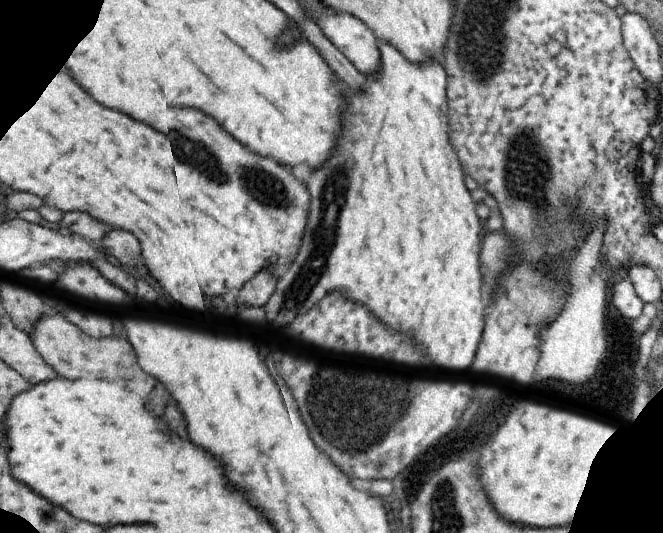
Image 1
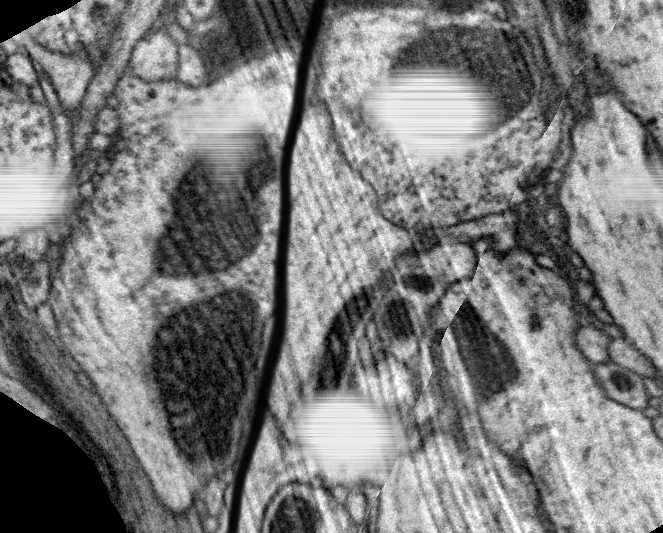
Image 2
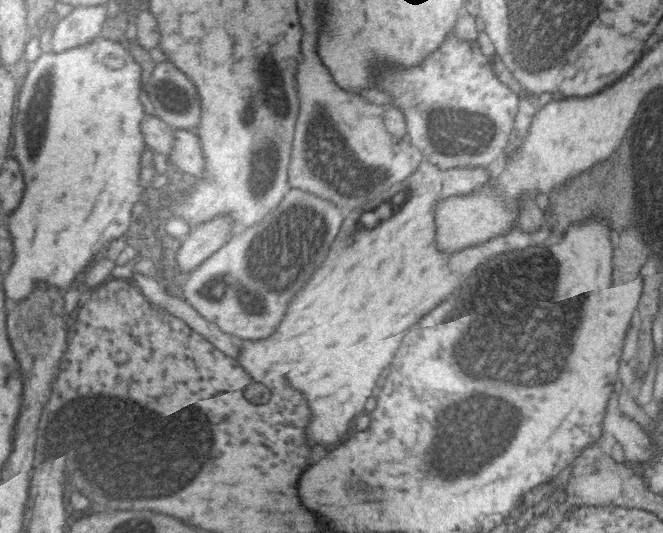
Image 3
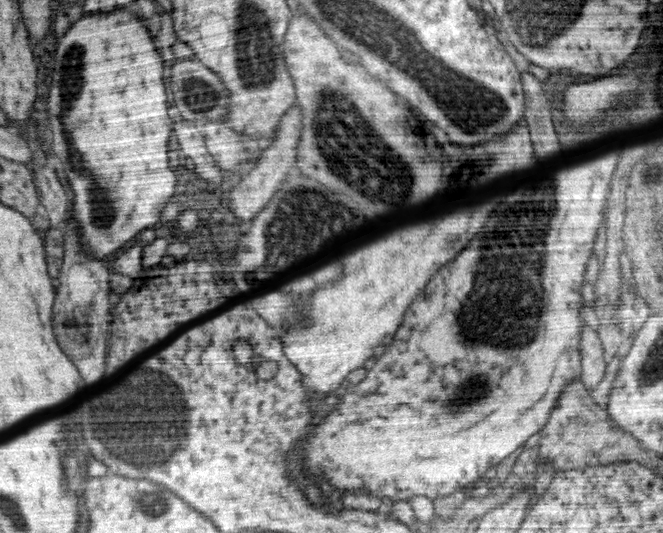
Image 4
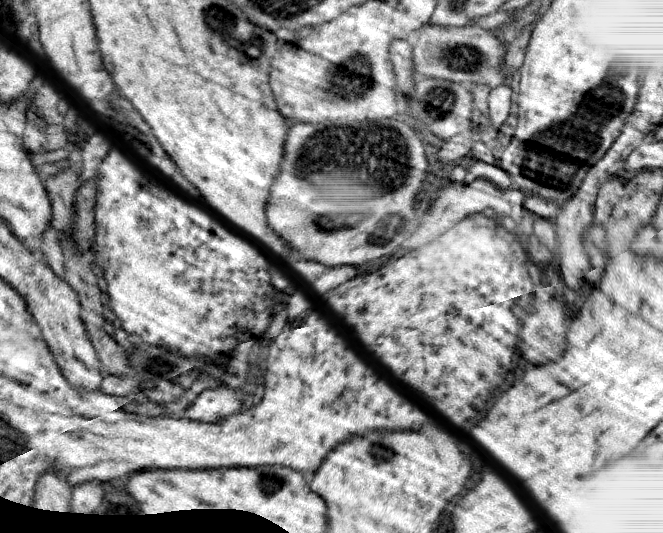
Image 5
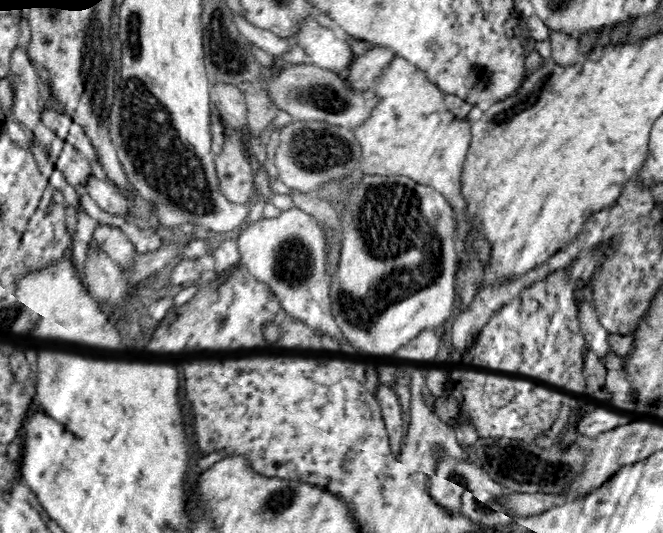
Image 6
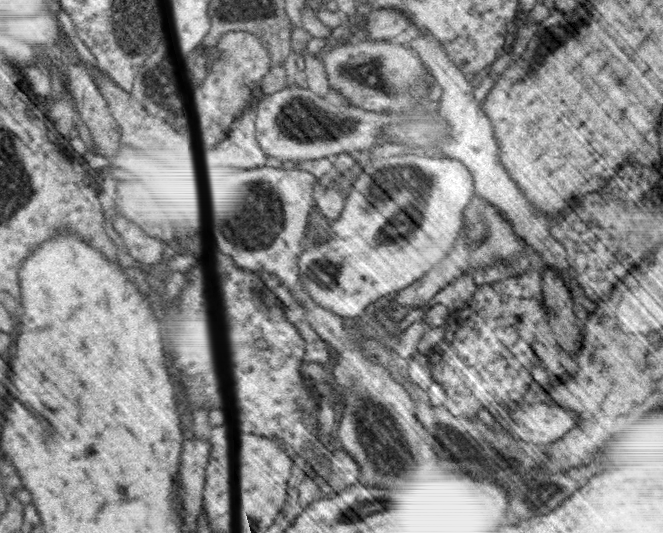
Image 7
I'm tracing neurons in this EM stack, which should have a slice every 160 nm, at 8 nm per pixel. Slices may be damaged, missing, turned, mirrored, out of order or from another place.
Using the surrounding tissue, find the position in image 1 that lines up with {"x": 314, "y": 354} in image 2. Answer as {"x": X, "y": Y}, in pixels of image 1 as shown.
{"x": 352, "y": 90}

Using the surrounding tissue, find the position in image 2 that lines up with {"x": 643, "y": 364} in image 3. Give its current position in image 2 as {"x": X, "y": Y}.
{"x": 85, "y": 396}

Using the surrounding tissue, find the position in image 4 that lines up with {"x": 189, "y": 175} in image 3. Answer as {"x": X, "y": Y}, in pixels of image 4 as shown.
{"x": 204, "y": 155}

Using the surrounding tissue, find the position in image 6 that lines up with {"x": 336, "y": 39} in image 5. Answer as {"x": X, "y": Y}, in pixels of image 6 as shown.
{"x": 420, "y": 100}

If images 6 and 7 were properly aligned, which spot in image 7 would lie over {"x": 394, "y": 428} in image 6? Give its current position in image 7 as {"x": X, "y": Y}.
{"x": 343, "y": 411}

